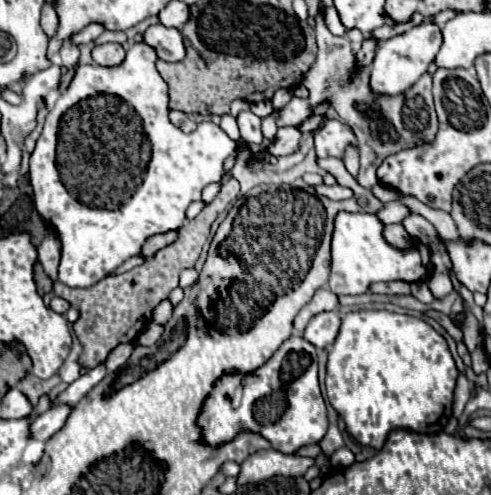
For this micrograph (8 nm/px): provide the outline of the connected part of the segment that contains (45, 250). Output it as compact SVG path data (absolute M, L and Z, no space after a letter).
M47 231L43 243L37 247L37 251L39 251L39 261L45 269L45 273L49 277L55 277L57 275L57 261L59 261L59 241L55 239L55 233Z

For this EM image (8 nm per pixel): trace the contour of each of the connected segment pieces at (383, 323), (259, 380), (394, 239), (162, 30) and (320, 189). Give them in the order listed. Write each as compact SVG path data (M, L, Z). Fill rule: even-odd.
M353 311L343 317L337 339L327 357L327 397L333 409L343 417L347 431L361 443L373 449L385 445L393 429L409 429L417 433L439 433L451 417L457 367L449 351L447 339L439 335L427 321L391 311Z
M291 335L275 355L253 373L223 373L203 401L197 427L201 441L209 447L221 447L243 431L265 437L271 447L281 453L297 453L303 445L319 443L327 431L327 409L317 381L315 347L305 337Z
M385 225L385 233L383 235L385 235L389 245L393 245L395 249L401 249L401 251L411 249L415 245L415 241L407 235L403 225Z
M161 23L151 25L143 33L143 43L155 49L157 57L163 61L181 61L185 57L185 47L183 47L183 37L179 35L177 29L167 29Z
M323 183L317 185L315 191L317 191L317 195L325 195L325 197L329 197L329 199L333 199L333 201L343 201L343 199L349 199L349 197L353 195L351 189L345 189L345 187L341 187L341 185L327 187L327 185L323 185Z

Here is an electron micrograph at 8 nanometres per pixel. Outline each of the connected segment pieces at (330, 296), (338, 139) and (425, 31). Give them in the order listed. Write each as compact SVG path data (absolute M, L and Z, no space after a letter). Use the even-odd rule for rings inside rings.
M317 289L317 293L313 295L313 299L297 313L295 321L293 321L293 327L297 333L303 333L303 329L307 327L309 319L321 311L333 311L333 309L339 309L339 299L333 291L329 289Z
M323 117L321 127L313 135L317 157L343 157L347 147L357 147L355 133L339 119Z
M433 17L423 19L419 25L411 27L409 31L383 41L371 63L371 83L369 83L371 89L383 95L399 95L399 91L405 91L407 87L411 87L411 83L415 83L427 71L441 43L443 43L441 27L433 21Z

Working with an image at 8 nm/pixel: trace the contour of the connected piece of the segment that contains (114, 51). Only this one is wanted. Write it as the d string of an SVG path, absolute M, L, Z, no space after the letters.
M105 43L105 45L97 45L93 49L93 59L97 65L119 65L125 59L125 49L117 43Z

